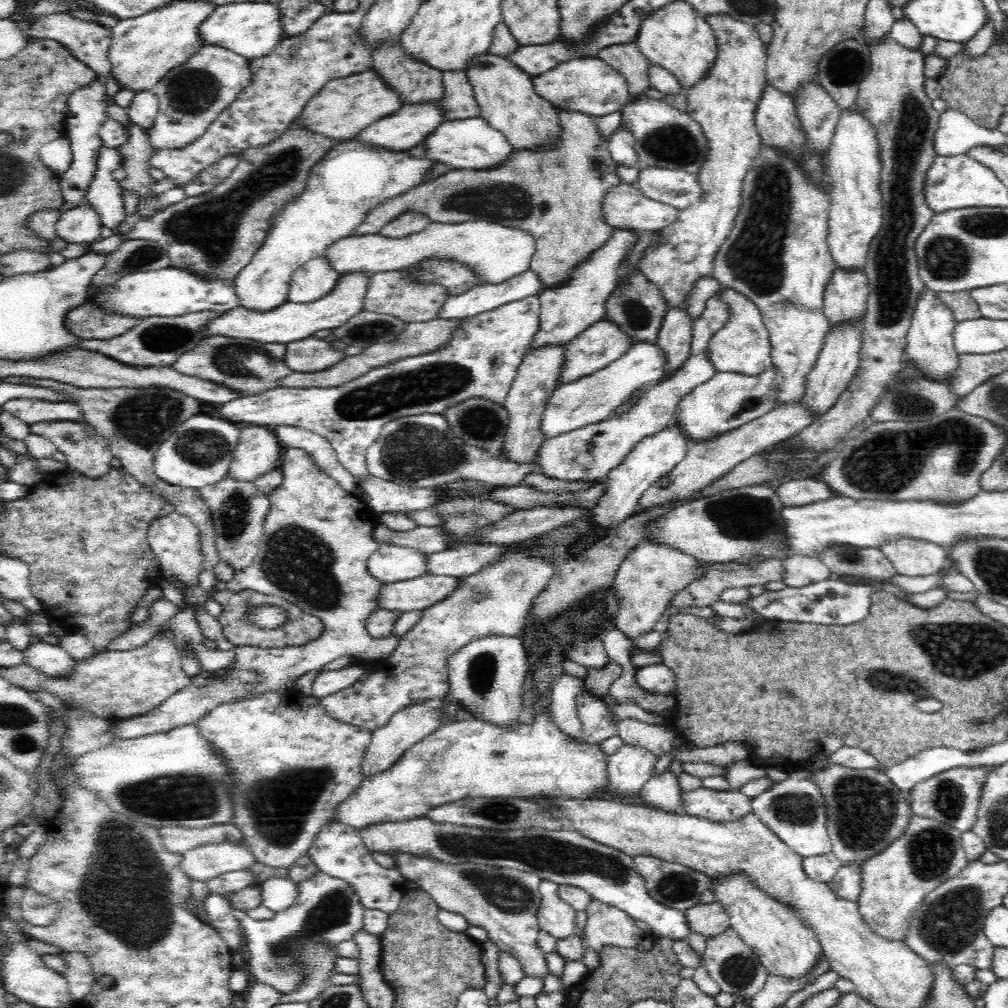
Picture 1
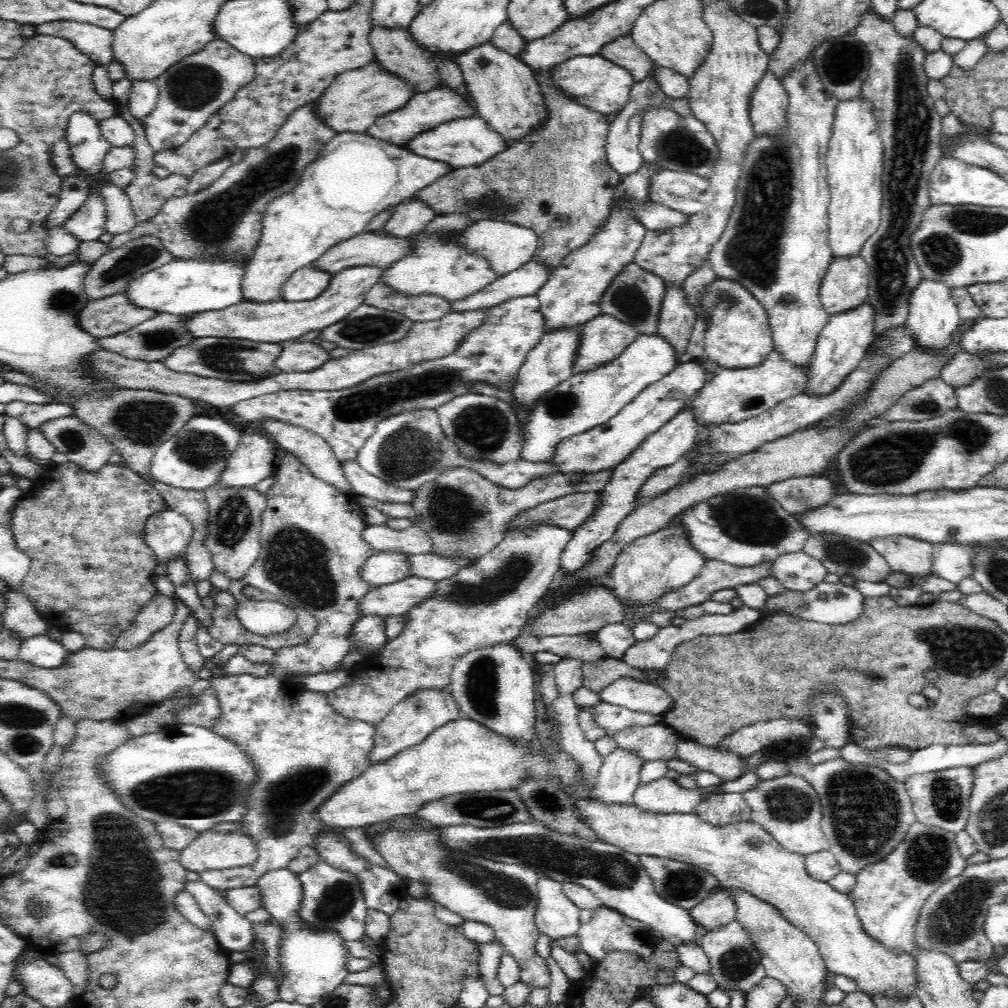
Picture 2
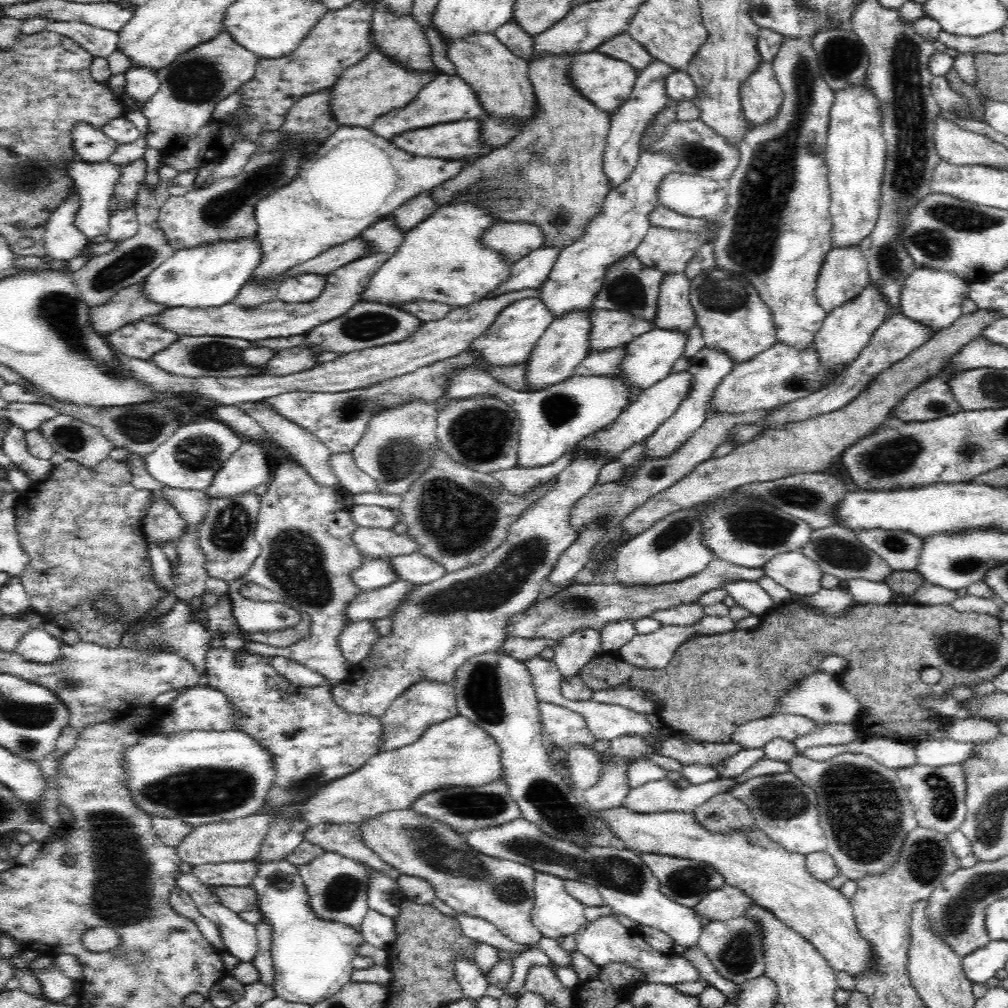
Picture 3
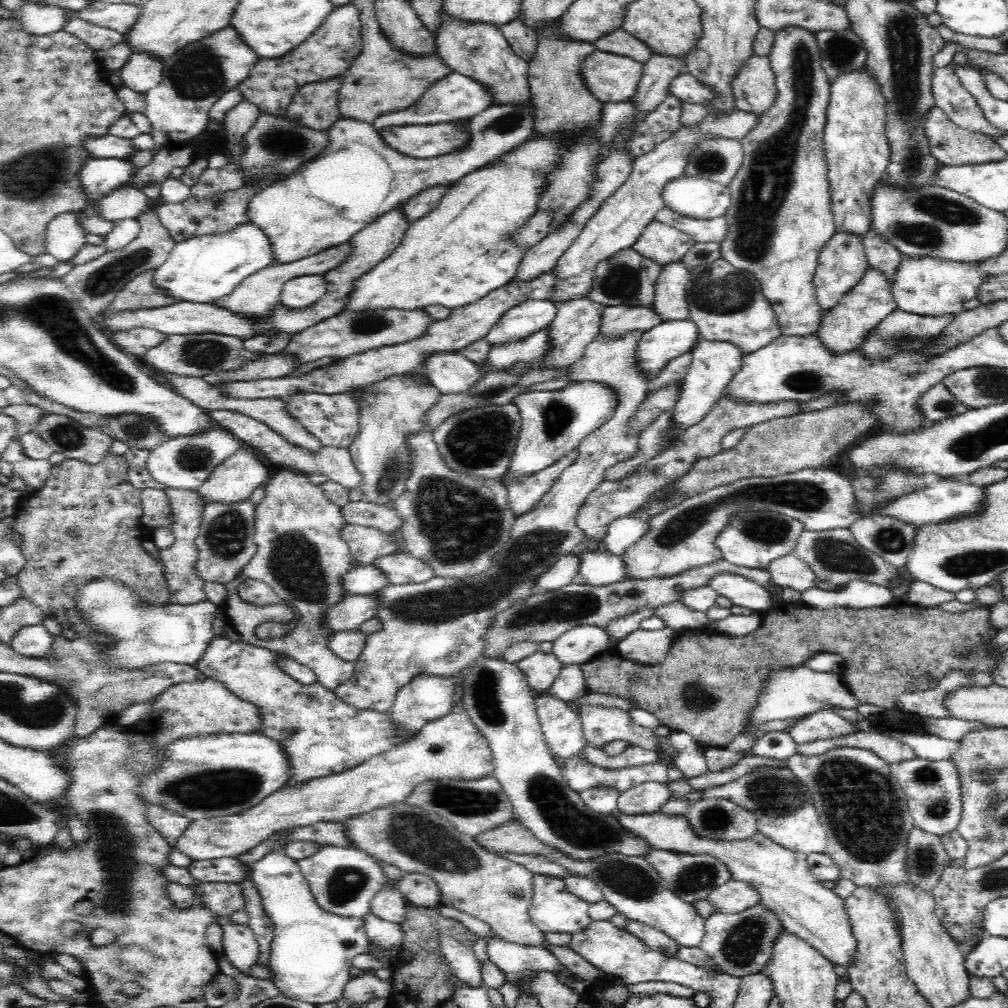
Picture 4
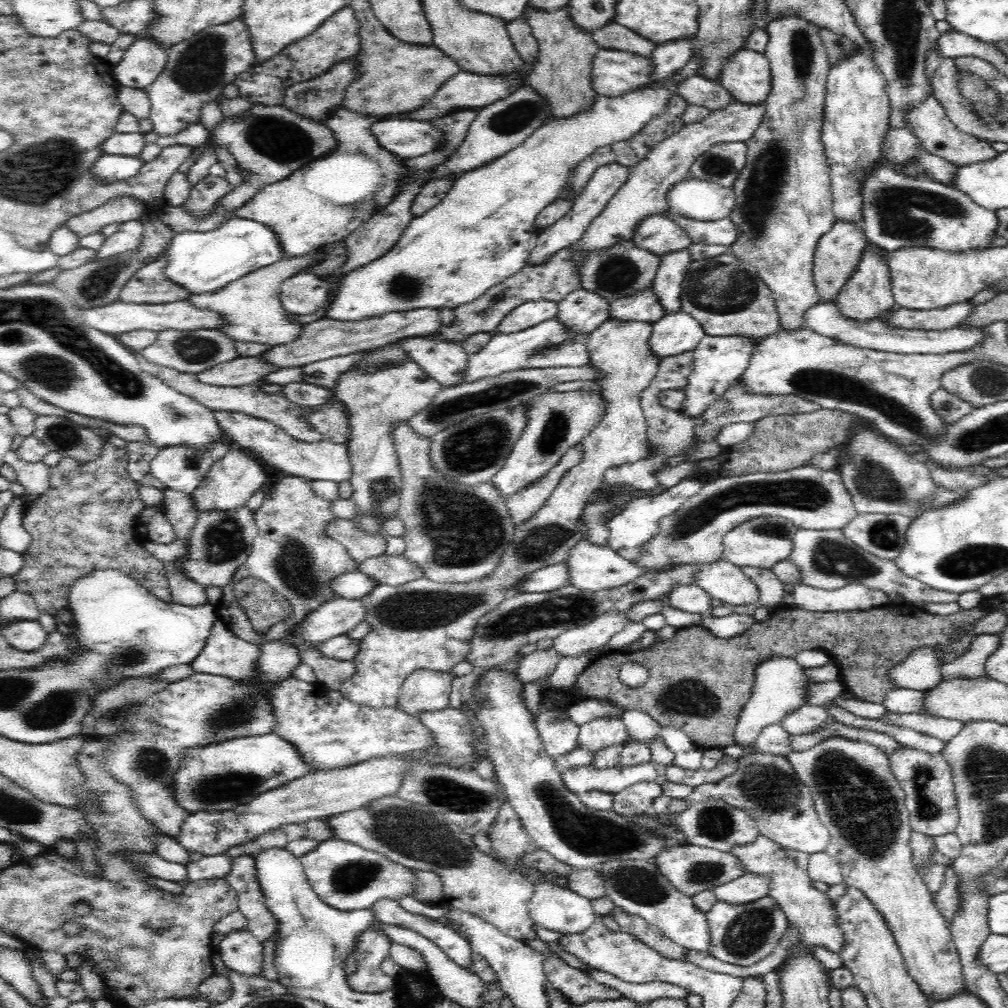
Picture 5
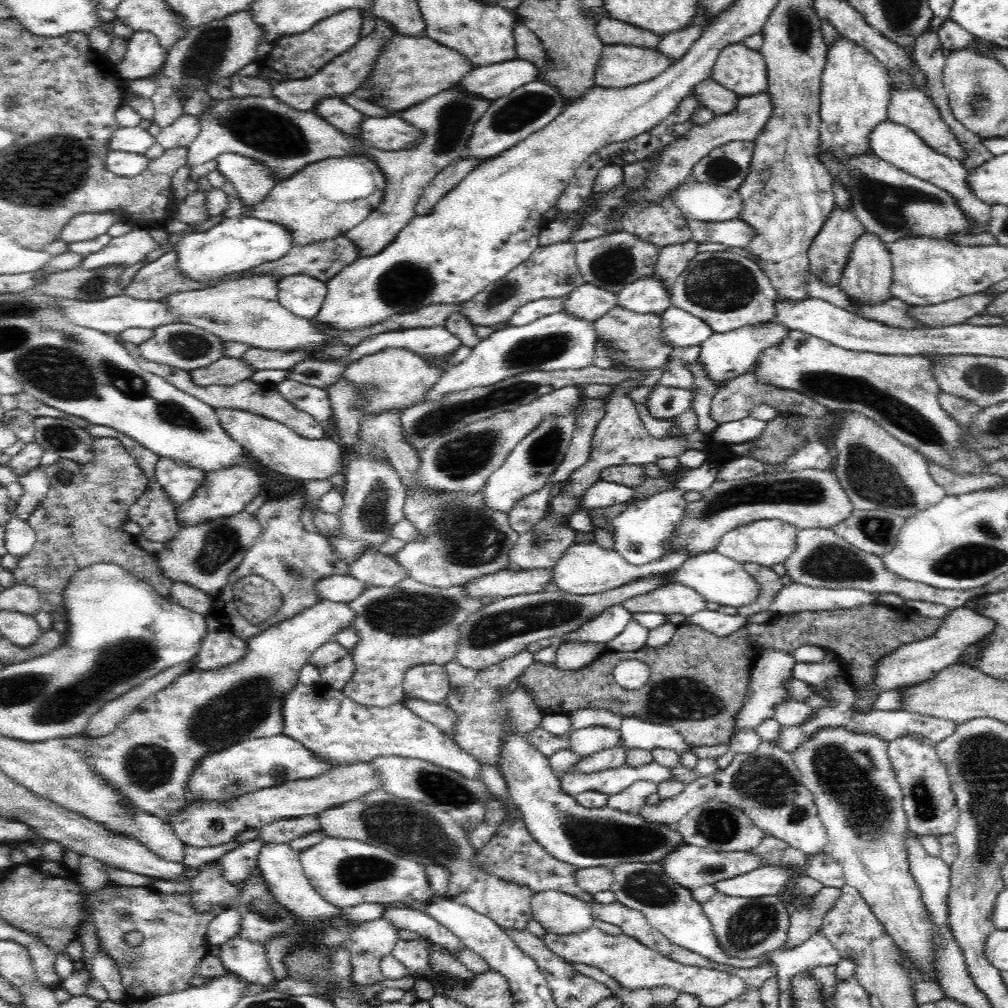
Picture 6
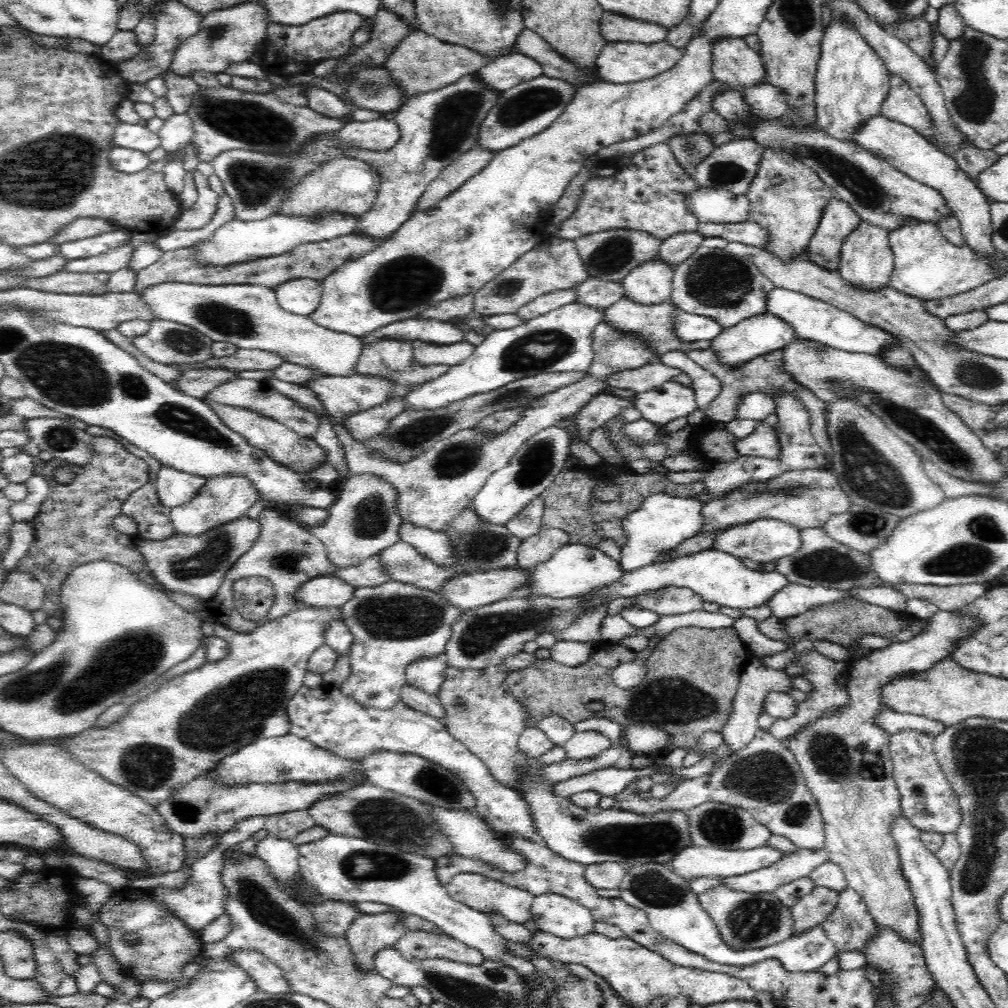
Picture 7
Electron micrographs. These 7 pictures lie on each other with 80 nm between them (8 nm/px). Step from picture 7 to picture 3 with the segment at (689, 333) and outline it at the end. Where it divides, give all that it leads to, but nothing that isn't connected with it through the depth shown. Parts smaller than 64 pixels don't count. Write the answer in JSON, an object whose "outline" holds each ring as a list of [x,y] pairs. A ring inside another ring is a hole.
{"outline":[[[654,328],[626,345],[627,354],[621,365],[623,372],[620,377],[574,376],[547,389],[530,392],[513,390],[479,368],[454,370],[447,380],[444,396],[440,400],[441,403],[446,403],[454,398],[488,393],[509,404],[521,418],[517,466],[546,466],[568,453],[568,450],[572,450],[572,446],[579,441],[612,425],[628,406],[634,389],[644,389],[667,378],[674,364],[684,355],[688,338],[689,336],[680,330]]]}

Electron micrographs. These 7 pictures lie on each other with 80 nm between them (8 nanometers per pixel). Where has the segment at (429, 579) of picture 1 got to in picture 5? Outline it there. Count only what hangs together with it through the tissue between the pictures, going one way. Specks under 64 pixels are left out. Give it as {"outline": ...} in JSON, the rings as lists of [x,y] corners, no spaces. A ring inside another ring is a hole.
{"outline":[[[336,597],[313,610],[298,626],[297,636],[318,646],[330,638],[349,633],[364,621],[366,607],[362,599]]]}

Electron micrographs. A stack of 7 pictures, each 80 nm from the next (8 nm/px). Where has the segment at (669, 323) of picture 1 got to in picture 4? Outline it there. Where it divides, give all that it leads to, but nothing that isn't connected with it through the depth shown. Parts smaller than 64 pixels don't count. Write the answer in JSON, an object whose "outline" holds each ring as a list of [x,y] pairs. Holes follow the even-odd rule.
{"outline":[[[682,259],[662,265],[656,281],[654,306],[663,322],[670,320],[690,320],[690,309],[686,301],[686,287],[691,271]]]}

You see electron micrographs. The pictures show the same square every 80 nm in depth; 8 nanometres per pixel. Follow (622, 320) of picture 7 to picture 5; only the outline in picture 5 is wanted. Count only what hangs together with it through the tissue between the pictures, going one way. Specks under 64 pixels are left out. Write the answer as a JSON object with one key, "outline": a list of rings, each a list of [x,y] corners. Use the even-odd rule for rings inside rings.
{"outline":[[[608,318],[600,328],[589,336],[588,351],[590,352],[590,366],[604,376],[594,380],[600,388],[606,401],[604,418],[600,424],[584,438],[584,456],[574,468],[565,472],[560,484],[554,488],[544,506],[526,520],[520,528],[514,530],[514,540],[506,546],[502,560],[493,574],[483,577],[478,581],[460,582],[460,584],[444,584],[426,578],[412,580],[400,586],[378,584],[365,597],[362,598],[366,607],[364,621],[370,625],[371,631],[359,642],[358,652],[354,657],[356,674],[344,681],[340,686],[340,693],[354,704],[365,707],[396,707],[400,696],[401,685],[410,673],[418,669],[451,672],[456,663],[464,661],[470,650],[477,620],[487,612],[494,610],[503,600],[513,597],[517,592],[517,584],[524,580],[524,576],[546,568],[551,564],[565,562],[571,548],[582,540],[585,534],[580,529],[575,530],[576,520],[581,518],[582,512],[589,502],[589,496],[602,487],[604,473],[613,466],[620,466],[628,462],[638,462],[650,456],[651,443],[648,441],[648,426],[641,407],[640,391],[643,391],[656,377],[661,358],[654,355],[650,349],[653,324],[650,322],[621,322],[615,318]]]}

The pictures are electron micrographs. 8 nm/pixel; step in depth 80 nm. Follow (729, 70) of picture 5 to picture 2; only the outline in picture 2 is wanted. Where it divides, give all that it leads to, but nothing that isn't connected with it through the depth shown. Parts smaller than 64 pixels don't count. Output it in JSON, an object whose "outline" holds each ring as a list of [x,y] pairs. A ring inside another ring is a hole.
{"outline":[[[767,69],[752,92],[749,117],[756,133],[768,136],[781,135],[785,129],[785,112],[789,97],[780,79]]]}

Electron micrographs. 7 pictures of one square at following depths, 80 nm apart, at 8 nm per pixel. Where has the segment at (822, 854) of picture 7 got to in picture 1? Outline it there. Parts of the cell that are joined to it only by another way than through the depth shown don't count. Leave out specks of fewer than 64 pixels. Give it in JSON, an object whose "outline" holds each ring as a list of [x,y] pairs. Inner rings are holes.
{"outline":[[[720,901],[697,904],[685,912],[690,932],[706,938],[723,933],[730,928],[730,916]]]}

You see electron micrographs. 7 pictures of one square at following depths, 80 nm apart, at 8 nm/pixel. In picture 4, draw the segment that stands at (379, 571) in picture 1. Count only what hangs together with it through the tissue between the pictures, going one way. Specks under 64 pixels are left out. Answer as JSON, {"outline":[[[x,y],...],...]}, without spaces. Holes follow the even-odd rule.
{"outline":[[[373,563],[354,567],[341,581],[342,588],[348,595],[376,593],[388,583],[388,577]]]}

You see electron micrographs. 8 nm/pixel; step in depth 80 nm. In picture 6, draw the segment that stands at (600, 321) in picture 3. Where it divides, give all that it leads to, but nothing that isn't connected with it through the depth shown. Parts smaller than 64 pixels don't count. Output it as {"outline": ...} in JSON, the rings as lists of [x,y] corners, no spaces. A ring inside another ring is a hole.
{"outline":[[[654,272],[638,277],[636,281],[630,281],[619,293],[617,306],[641,314],[648,312],[664,314],[673,303],[671,294],[664,287],[664,279]]]}

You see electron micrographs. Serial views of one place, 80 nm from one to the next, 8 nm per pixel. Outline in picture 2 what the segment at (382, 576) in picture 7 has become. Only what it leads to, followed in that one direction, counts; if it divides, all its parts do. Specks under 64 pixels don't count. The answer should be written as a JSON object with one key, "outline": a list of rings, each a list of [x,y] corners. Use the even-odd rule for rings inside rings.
{"outline":[[[430,552],[428,554],[410,555],[408,562],[412,577],[438,582],[454,576],[458,570],[471,565],[474,560],[451,558],[451,556],[446,558]]]}

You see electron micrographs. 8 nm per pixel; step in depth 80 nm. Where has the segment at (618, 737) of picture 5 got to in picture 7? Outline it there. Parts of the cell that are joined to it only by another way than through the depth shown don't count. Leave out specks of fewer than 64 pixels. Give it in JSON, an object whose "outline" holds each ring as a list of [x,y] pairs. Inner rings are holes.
{"outline":[[[574,732],[563,744],[567,758],[576,760],[598,756],[612,746],[611,740],[599,732]]]}

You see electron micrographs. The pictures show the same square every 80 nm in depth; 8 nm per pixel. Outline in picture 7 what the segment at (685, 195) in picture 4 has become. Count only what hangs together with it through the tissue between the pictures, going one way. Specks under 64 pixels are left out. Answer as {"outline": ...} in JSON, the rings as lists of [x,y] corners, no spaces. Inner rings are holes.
{"outline":[[[699,187],[686,196],[686,207],[702,223],[740,224],[750,221],[752,205],[747,196],[722,188]]]}

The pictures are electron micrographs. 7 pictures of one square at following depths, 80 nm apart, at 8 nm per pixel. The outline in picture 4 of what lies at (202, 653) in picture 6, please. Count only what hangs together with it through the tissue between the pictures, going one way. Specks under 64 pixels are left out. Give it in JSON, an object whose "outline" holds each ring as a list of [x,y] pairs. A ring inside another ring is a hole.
{"outline":[[[225,634],[215,636],[209,642],[207,651],[201,660],[194,666],[199,670],[201,676],[222,681],[232,693],[258,706],[262,713],[262,726],[258,732],[272,737],[277,743],[280,743],[286,749],[286,755],[290,759],[291,776],[286,786],[302,786],[304,782],[314,780],[314,778],[340,774],[340,772],[362,764],[371,756],[410,742],[406,739],[406,729],[396,725],[390,719],[390,711],[378,712],[372,709],[354,708],[340,700],[333,690],[318,682],[303,685],[273,664],[273,652],[268,649],[244,641],[230,641]]]}

